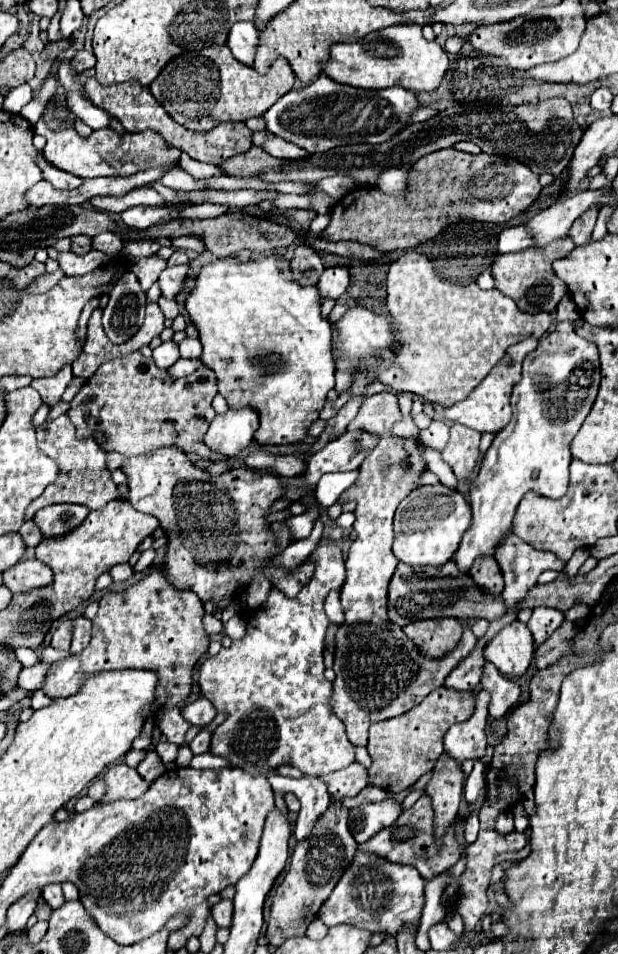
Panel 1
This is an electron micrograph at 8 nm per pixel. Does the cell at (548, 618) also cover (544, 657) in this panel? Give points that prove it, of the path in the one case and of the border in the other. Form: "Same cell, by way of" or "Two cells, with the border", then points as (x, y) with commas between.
Two cells, with the border (535, 648), (538, 648), (546, 639), (549, 639), (550, 635), (553, 635), (554, 631), (557, 631), (558, 627), (565, 620)

